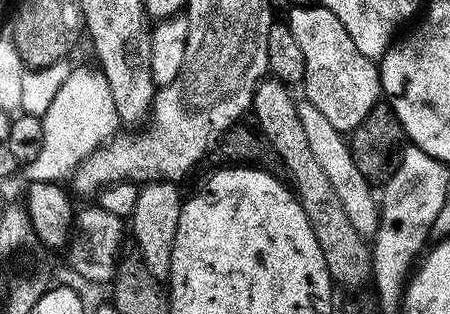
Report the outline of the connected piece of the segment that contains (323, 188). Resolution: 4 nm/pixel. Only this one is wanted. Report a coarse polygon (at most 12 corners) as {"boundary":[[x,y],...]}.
{"boundary":[[256,86],[257,129],[291,177],[336,287],[372,281],[372,247],[313,157],[296,99]]}

